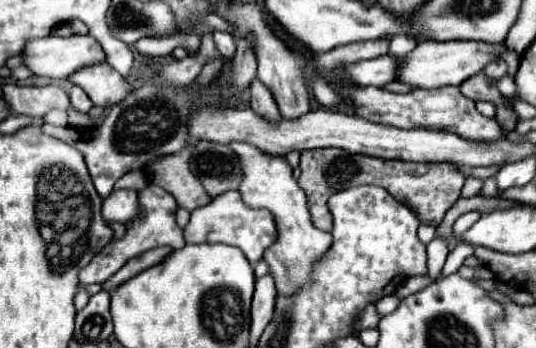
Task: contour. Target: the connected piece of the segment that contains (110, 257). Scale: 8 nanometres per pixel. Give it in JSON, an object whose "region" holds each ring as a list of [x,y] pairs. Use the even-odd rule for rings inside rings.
{"region":[[[149,184],[147,188],[143,188],[139,192],[139,204],[141,204],[141,210],[145,212],[145,220],[143,218],[135,218],[129,226],[127,226],[127,234],[121,238],[121,240],[115,240],[115,242],[109,242],[81,272],[79,272],[79,282],[81,284],[101,284],[105,282],[109,276],[113,276],[127,260],[131,260],[133,256],[145,252],[145,250],[151,250],[151,248],[159,248],[159,246],[171,246],[173,250],[177,248],[183,248],[185,246],[185,240],[183,240],[183,230],[177,226],[175,222],[175,210],[177,210],[177,202],[175,198],[155,186],[155,184]]]}

